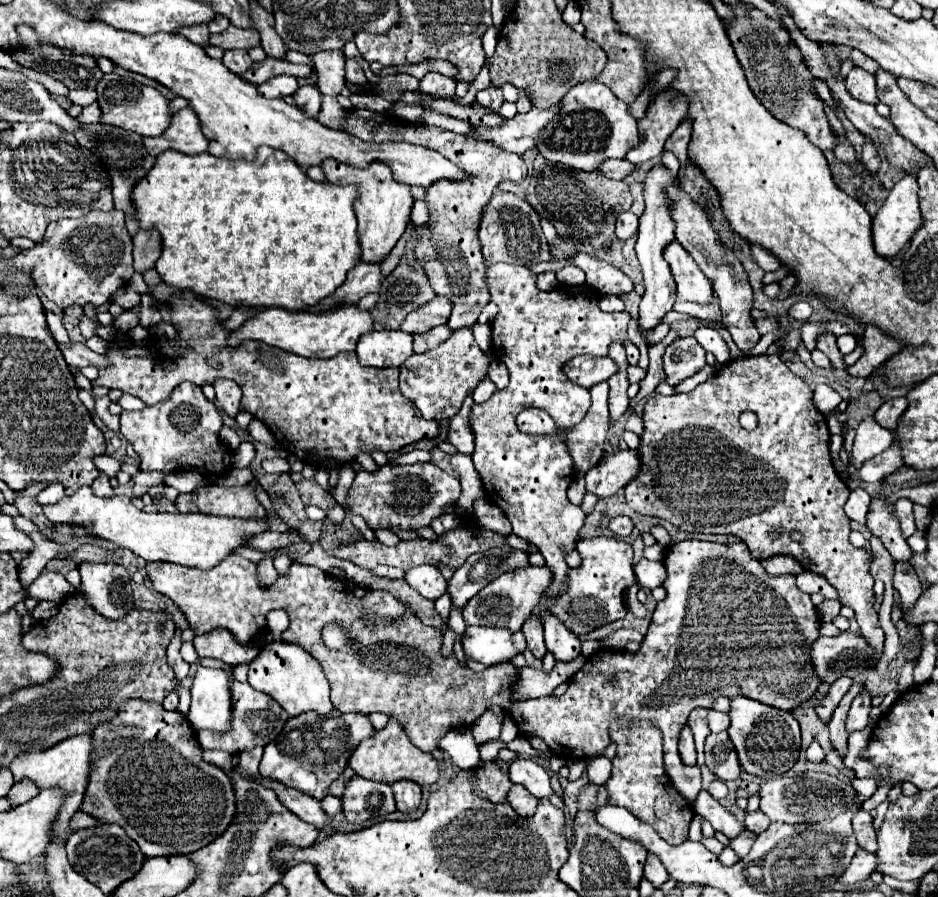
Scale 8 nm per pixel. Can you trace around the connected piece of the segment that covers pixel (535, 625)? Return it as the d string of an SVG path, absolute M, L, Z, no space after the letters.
M530 614L522 626L522 632L526 636L526 642L528 642L528 648L532 650L532 654L536 658L544 658L546 654L546 648L544 648L544 628L542 628L542 622L536 614Z

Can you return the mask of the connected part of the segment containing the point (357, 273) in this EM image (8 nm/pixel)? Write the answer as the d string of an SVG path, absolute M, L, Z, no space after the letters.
M358 262L348 272L346 282L330 298L326 298L318 306L318 310L332 308L334 304L340 304L340 302L358 302L360 298L364 298L370 292L380 292L384 280L386 280L386 276L380 270L380 262L376 262L376 264Z

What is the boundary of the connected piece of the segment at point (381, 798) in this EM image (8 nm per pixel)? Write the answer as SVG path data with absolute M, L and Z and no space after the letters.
M354 776L348 782L342 796L342 806L346 820L352 824L362 824L396 810L392 788L386 782L366 780L360 776Z

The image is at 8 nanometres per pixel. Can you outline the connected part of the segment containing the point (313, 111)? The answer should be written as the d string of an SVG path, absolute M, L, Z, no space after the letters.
M300 86L294 94L294 102L298 108L302 108L308 116L316 118L320 112L320 104L322 104L322 96L320 90L316 86Z

